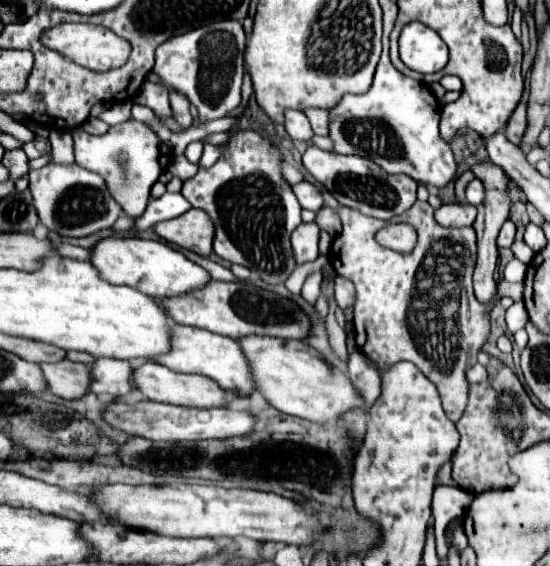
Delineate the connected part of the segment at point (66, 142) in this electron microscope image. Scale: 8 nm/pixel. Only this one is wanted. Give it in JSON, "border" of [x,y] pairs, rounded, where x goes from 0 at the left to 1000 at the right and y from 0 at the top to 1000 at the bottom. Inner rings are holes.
{"border":[[[91,231],[91,253],[95,253],[95,288],[102,292],[131,292],[135,288],[135,249],[127,235],[116,231]]]}

